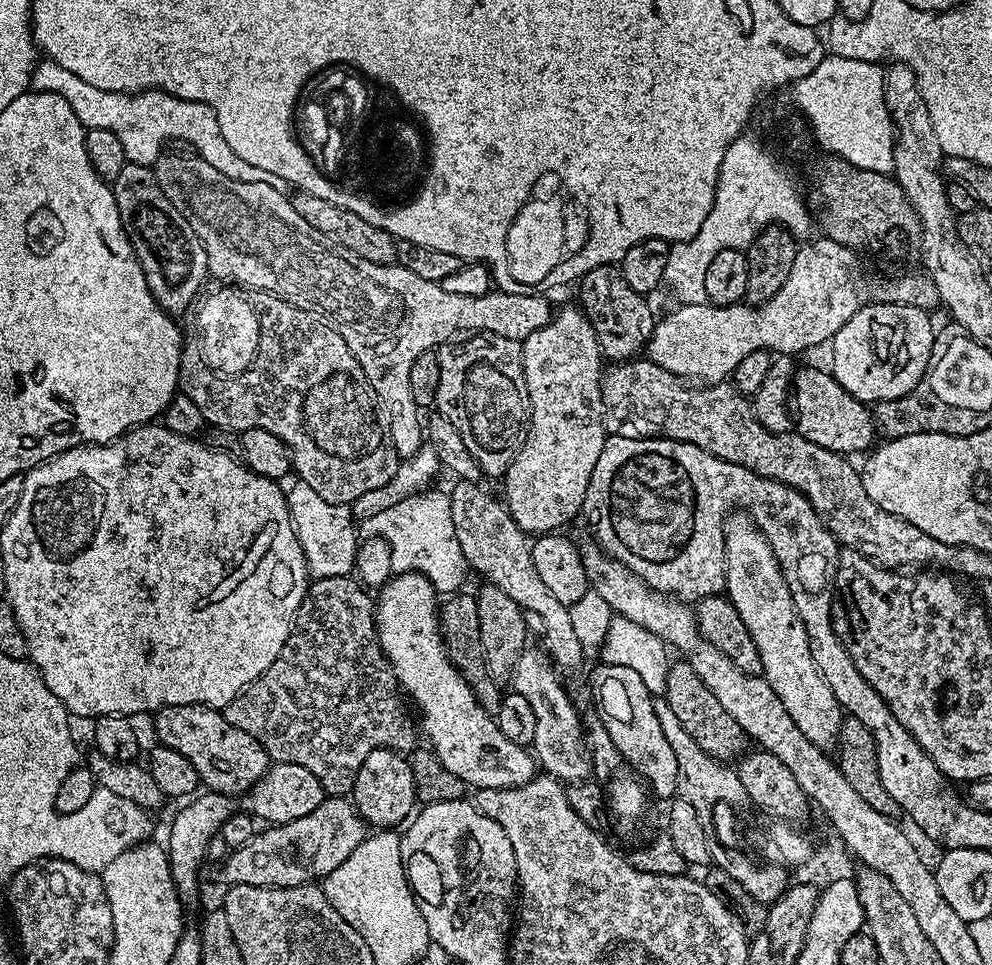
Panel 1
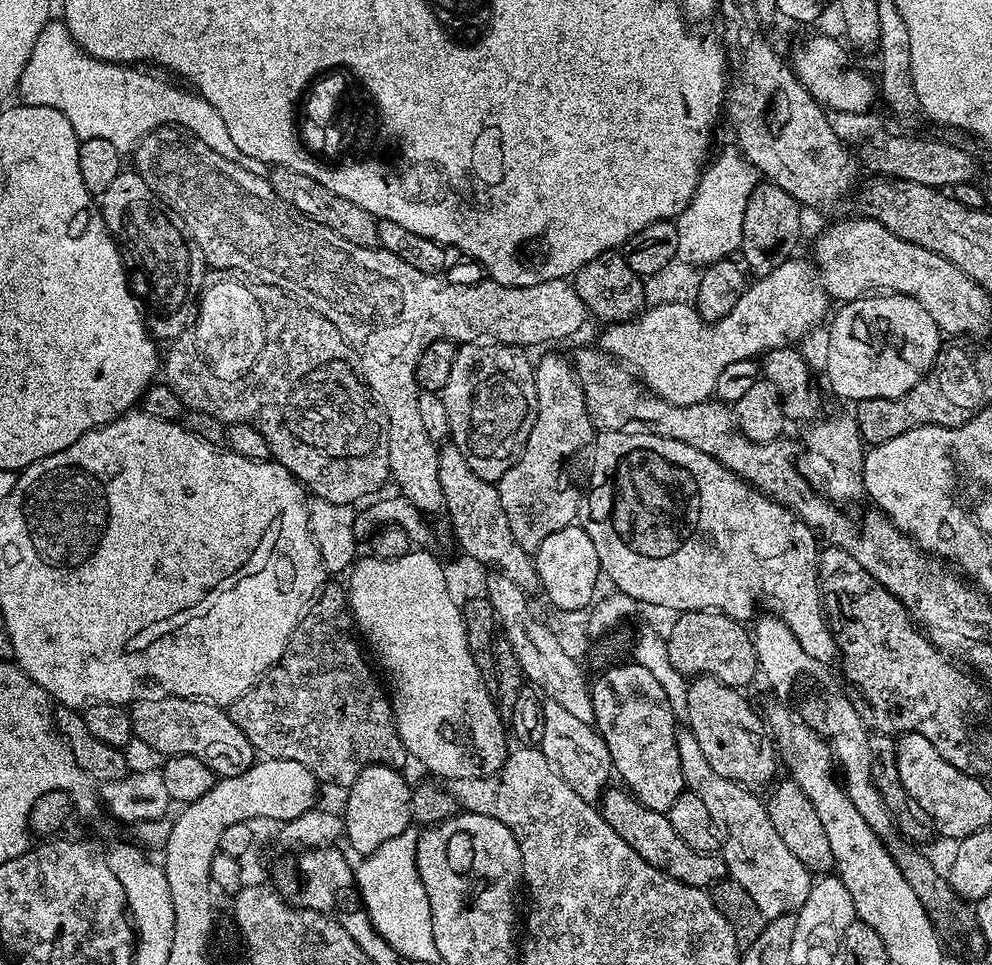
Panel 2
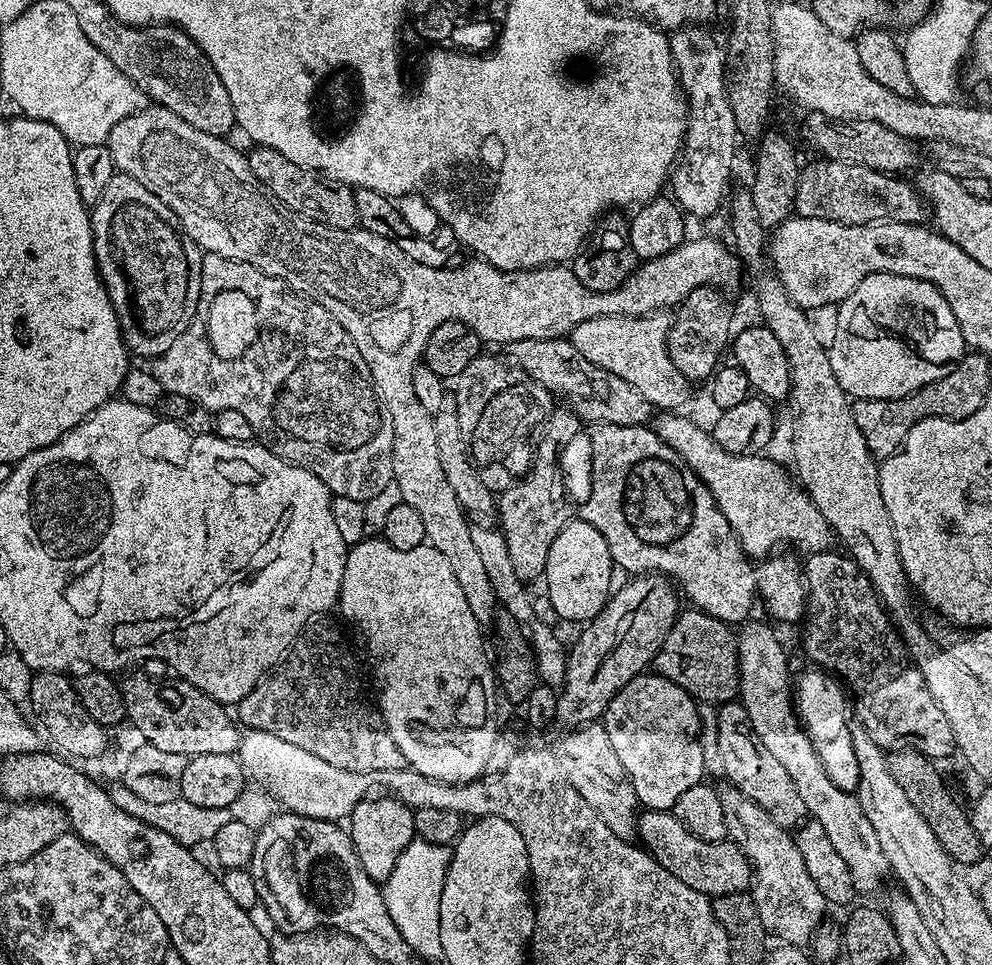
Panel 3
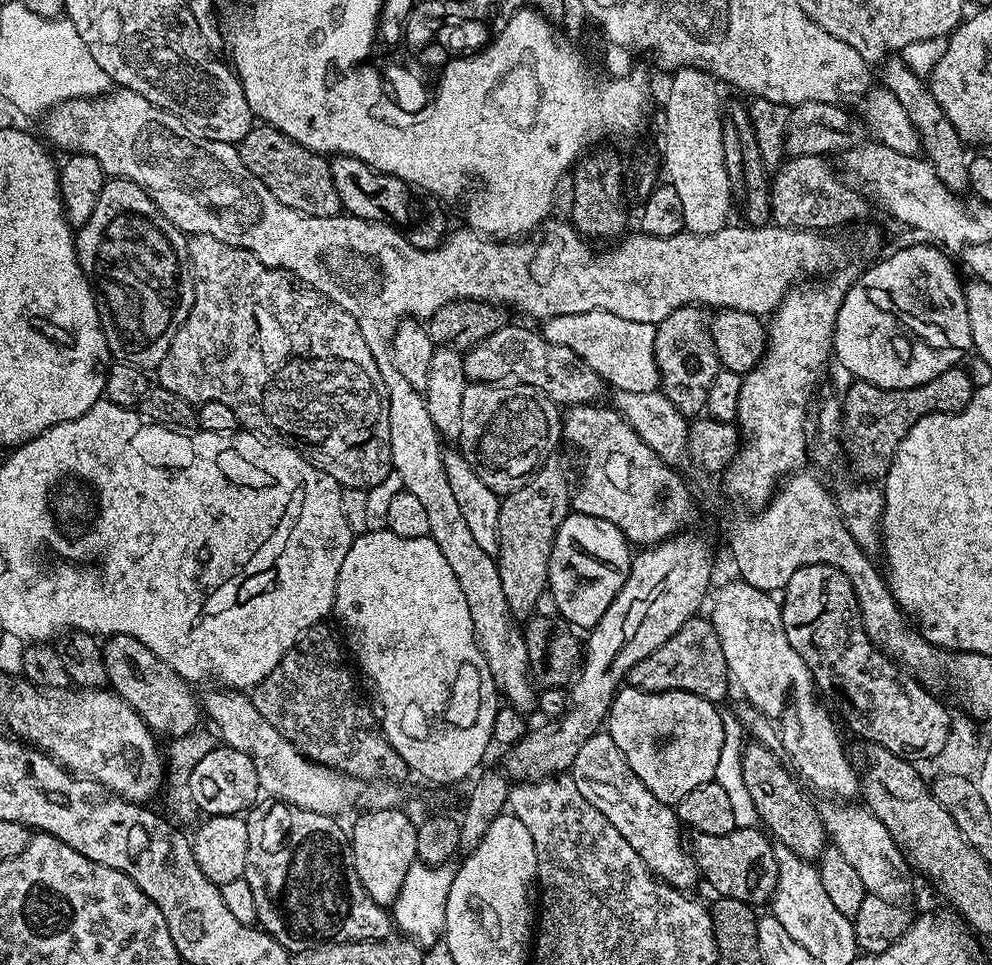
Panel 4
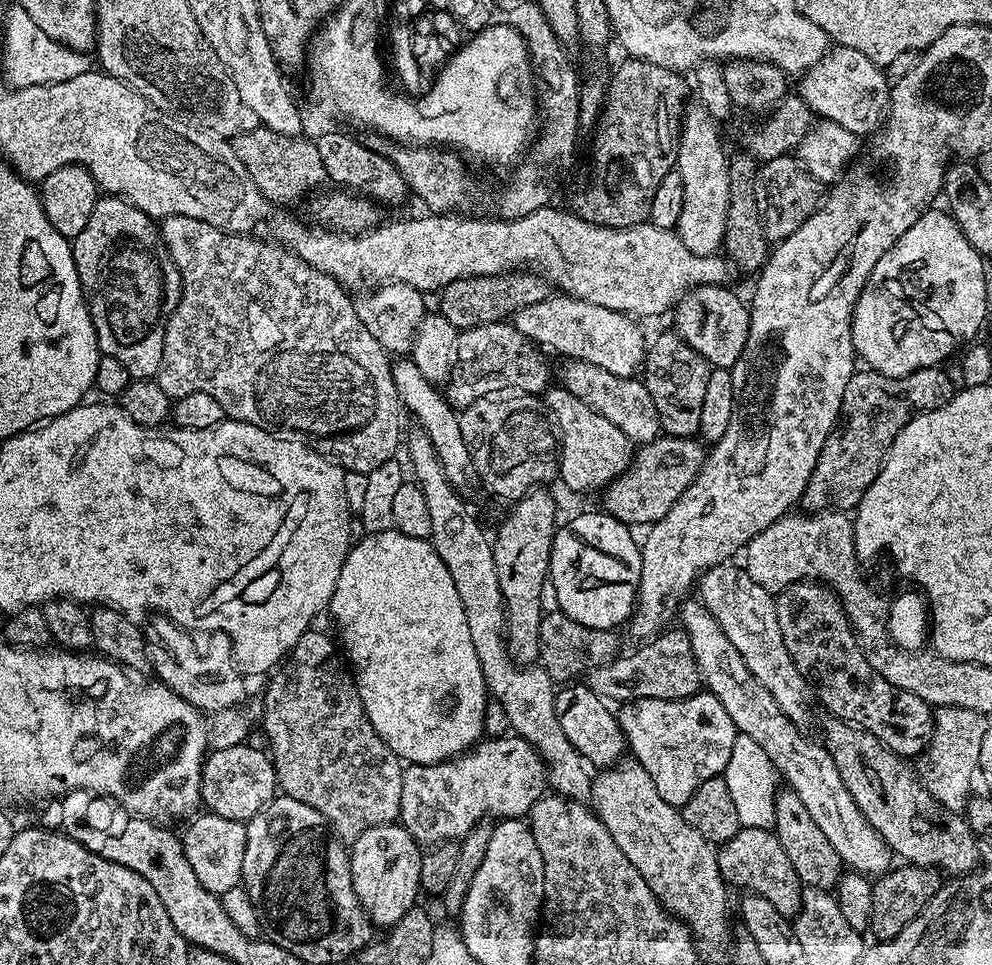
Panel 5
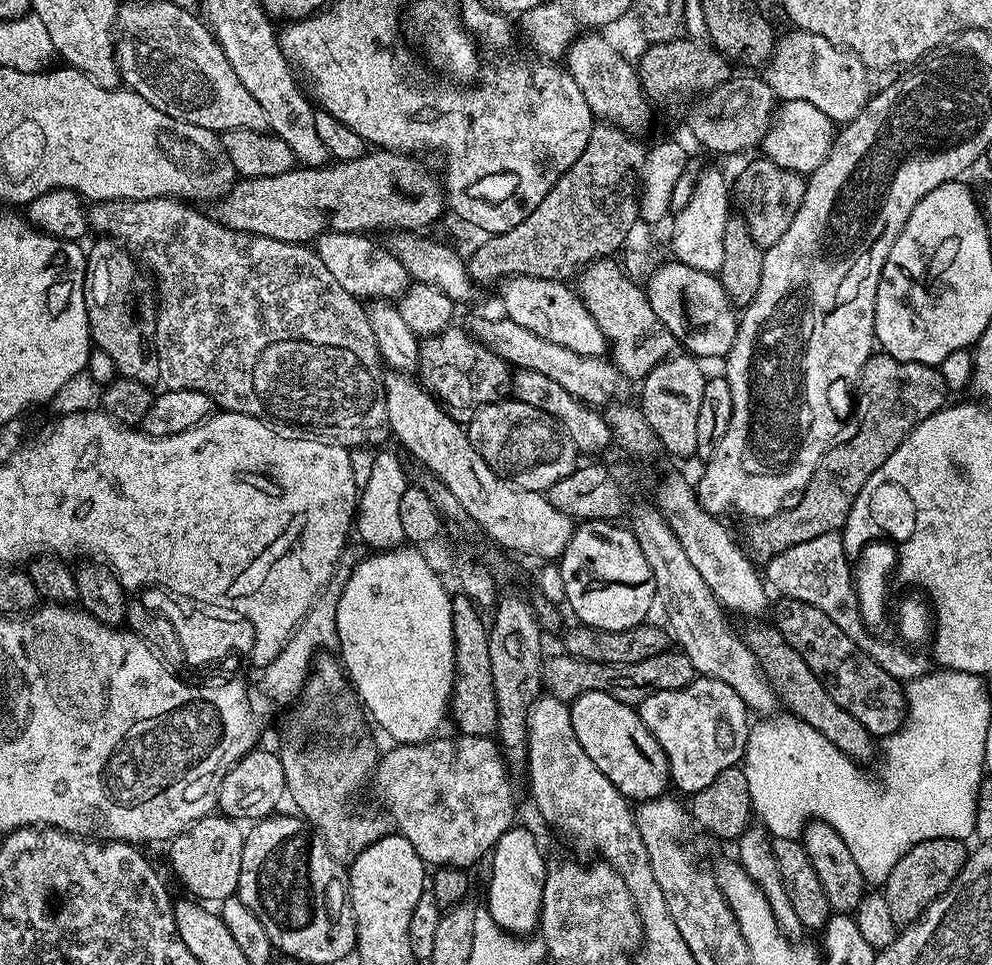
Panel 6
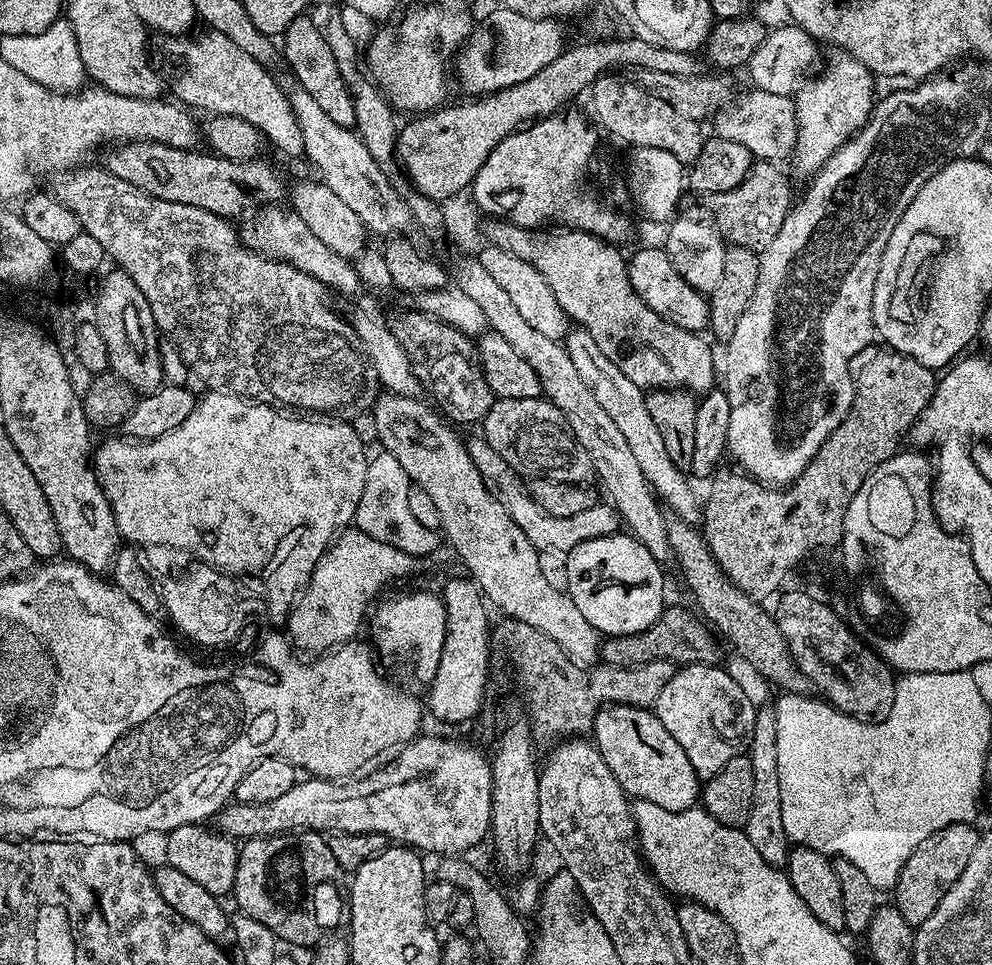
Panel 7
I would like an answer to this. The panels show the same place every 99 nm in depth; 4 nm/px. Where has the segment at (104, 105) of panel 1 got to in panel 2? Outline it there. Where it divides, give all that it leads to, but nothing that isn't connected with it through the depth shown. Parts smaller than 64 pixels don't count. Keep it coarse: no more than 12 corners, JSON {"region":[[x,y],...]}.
{"region":[[63,23],[38,34],[18,96],[81,140],[131,153],[179,126],[265,175],[222,114],[136,66],[94,58]]}

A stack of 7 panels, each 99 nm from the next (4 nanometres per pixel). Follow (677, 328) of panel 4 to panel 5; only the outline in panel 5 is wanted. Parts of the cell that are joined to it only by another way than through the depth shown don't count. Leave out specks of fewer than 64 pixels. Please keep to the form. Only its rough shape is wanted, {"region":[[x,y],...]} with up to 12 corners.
{"region":[[675,330],[649,343],[642,379],[661,429],[695,437],[712,368]]}

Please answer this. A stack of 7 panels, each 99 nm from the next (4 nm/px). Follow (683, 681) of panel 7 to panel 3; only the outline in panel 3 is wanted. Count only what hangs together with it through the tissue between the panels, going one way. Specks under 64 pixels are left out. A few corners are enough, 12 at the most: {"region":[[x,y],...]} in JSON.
{"region":[[635,676],[602,723],[637,805],[701,783],[697,701]]}

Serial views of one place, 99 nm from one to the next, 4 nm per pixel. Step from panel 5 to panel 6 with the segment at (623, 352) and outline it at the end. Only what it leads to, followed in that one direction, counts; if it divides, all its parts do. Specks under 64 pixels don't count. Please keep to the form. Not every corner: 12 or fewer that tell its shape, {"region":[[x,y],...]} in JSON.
{"region":[[509,276],[503,315],[583,356],[605,355],[567,283]]}

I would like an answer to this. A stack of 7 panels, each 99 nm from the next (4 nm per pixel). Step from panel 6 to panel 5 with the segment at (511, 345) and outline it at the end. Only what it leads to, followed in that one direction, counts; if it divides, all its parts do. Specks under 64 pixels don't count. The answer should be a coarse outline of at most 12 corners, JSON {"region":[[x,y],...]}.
{"region":[[568,358],[558,380],[633,445],[661,435],[643,379]]}

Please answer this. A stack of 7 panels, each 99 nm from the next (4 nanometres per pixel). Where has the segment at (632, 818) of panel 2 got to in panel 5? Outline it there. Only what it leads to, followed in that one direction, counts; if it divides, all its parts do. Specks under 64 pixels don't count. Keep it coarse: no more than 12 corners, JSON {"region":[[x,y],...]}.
{"region":[[772,828],[719,845],[721,878],[800,913],[805,887]]}

